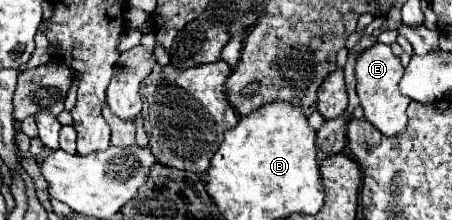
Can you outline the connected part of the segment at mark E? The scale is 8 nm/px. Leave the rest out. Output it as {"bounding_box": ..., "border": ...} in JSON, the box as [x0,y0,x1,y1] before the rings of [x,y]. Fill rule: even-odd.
{"bounding_box":[355,43,409,135],"border":[[[377,43],[369,49],[365,49],[361,55],[357,55],[355,61],[355,79],[357,79],[357,95],[359,103],[363,107],[365,119],[371,121],[383,135],[399,135],[407,125],[407,105],[409,97],[401,95],[399,81],[403,77],[401,61],[393,55],[389,45]]]}

